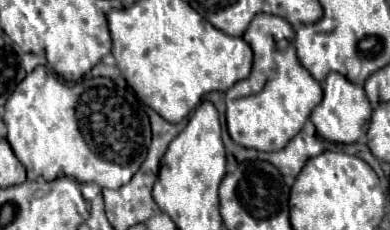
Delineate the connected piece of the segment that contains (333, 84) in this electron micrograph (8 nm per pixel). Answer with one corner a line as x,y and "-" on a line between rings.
331,73
323,81
323,101
311,113
311,121
317,127
319,135
333,143
355,143
367,133
369,119
371,119
371,105
363,87
347,81
339,73

